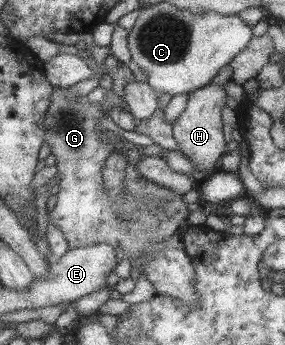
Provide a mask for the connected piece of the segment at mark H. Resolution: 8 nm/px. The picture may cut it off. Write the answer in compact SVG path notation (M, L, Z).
M208 83L201 89L191 91L185 110L172 122L172 135L175 144L179 146L179 152L187 157L193 165L193 170L207 178L211 174L211 168L219 160L219 156L225 152L225 140L221 134L221 108L227 100L223 85Z

